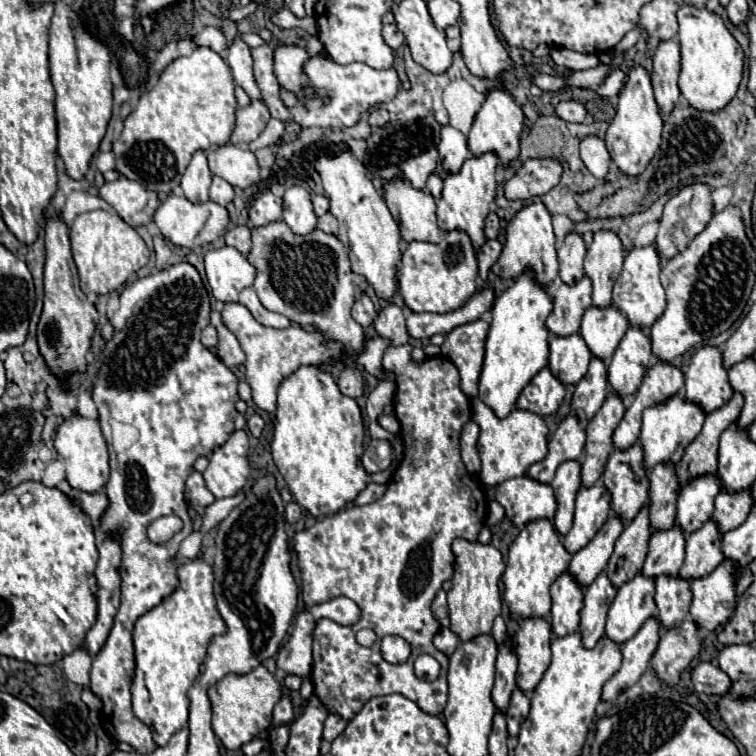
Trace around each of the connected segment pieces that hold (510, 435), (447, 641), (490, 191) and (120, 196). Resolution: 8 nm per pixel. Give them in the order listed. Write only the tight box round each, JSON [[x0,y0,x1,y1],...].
[[471,397,547,485],[433,628,459,657],[437,153,499,249],[99,177,159,227]]

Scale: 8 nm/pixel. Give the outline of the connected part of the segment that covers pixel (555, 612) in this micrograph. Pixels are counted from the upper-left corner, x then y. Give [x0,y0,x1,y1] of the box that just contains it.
[551,571,583,637]

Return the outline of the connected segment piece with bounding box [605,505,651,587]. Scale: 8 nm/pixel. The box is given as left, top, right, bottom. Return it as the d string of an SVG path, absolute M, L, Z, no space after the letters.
M645 505L633 523L627 523L623 533L615 543L615 551L607 563L607 575L615 587L633 579L637 571L641 571L647 551L649 551L649 507Z

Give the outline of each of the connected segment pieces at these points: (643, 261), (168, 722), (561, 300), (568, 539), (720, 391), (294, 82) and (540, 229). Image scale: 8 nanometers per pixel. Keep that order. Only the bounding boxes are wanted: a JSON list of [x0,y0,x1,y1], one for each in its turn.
[[613,243,667,329],[131,559,225,745],[547,277,591,335],[563,483,611,553],[685,345,733,411],[273,37,323,91],[497,201,557,287]]

